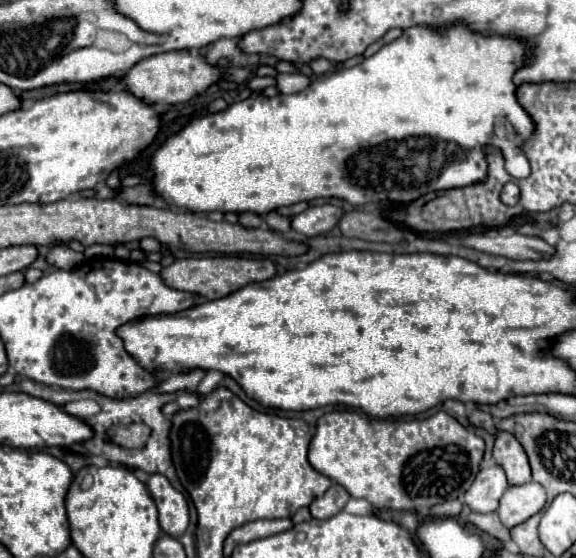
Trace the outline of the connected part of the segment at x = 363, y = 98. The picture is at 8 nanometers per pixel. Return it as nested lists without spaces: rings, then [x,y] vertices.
[[[453,23],[447,29],[431,29],[429,25],[415,25],[403,31],[403,37],[395,39],[393,43],[381,47],[373,57],[365,59],[361,65],[351,69],[339,69],[331,75],[319,77],[311,81],[311,85],[297,93],[297,95],[277,95],[273,99],[267,97],[249,97],[245,101],[239,101],[231,105],[225,111],[195,117],[189,121],[189,125],[179,131],[177,135],[169,137],[153,155],[151,159],[151,171],[155,173],[155,191],[165,199],[165,203],[175,207],[185,207],[191,211],[221,211],[221,213],[257,213],[265,215],[275,211],[277,207],[295,205],[299,201],[313,201],[313,199],[329,199],[337,197],[351,205],[365,205],[365,203],[411,203],[427,193],[433,191],[445,191],[465,185],[483,183],[487,177],[487,159],[485,159],[485,147],[499,147],[505,155],[507,171],[515,177],[527,177],[531,173],[531,165],[527,161],[527,155],[523,153],[521,145],[531,139],[535,133],[535,123],[531,115],[519,105],[515,93],[517,85],[513,83],[515,69],[523,65],[523,61],[531,59],[531,47],[523,45],[523,41],[511,41],[511,37],[479,37],[479,33],[471,33],[471,29],[463,29],[461,23]]]

